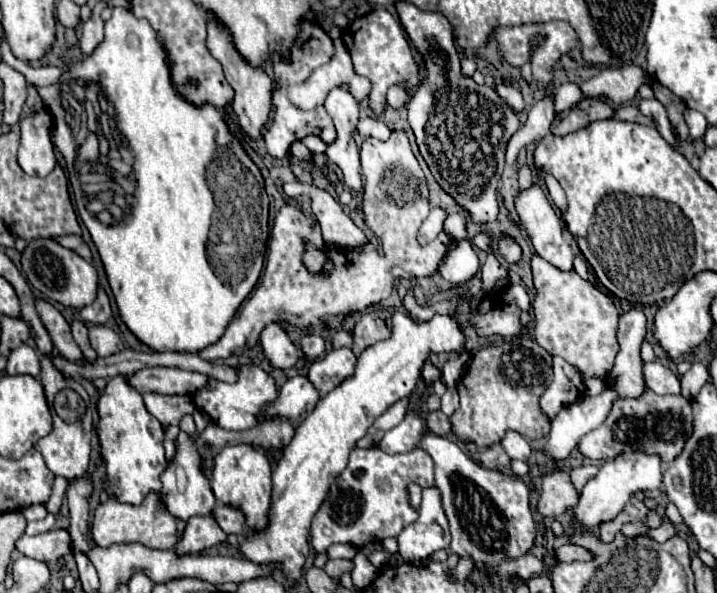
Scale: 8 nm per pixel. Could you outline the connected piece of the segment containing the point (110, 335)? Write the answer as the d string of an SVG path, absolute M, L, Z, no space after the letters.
M89 326L89 340L97 356L111 356L125 348L121 338L107 326Z

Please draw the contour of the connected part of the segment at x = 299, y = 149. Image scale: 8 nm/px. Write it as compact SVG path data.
M293 142L291 144L291 148L289 148L289 156L291 158L295 158L295 160L299 160L299 162L313 162L313 154L303 146L303 142Z

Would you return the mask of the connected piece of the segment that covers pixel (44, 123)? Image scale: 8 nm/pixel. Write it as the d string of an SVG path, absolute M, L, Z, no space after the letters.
M35 112L21 120L19 138L19 166L23 172L31 176L47 176L57 164L51 142L49 112Z

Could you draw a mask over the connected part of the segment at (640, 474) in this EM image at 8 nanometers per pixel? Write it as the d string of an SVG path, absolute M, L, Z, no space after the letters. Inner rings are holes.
M623 452L619 456L615 456L613 460L607 460L599 474L589 480L581 492L579 504L575 506L575 518L577 522L581 522L581 526L585 526L587 530L597 530L597 526L601 522L613 520L629 502L631 494L639 492L639 490L647 490L647 488L661 488L661 480L663 480L663 462L659 454L645 454L645 452Z

